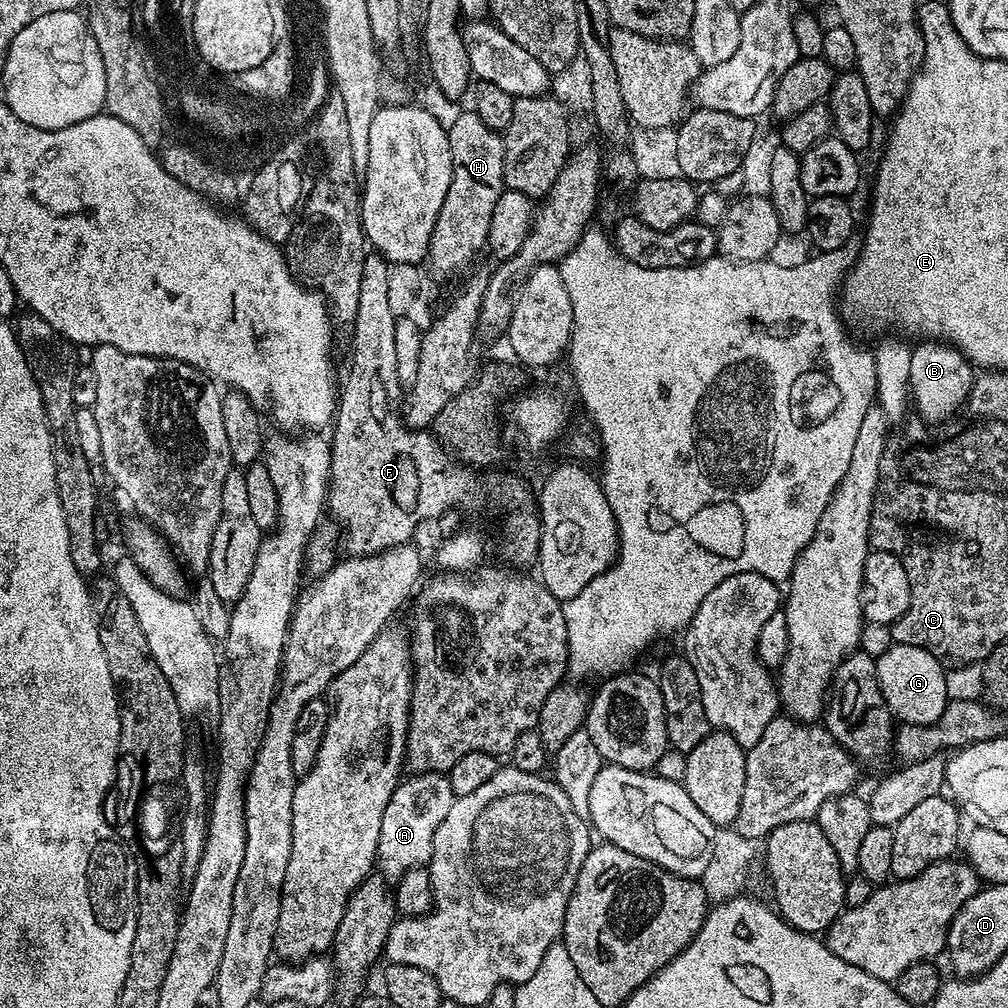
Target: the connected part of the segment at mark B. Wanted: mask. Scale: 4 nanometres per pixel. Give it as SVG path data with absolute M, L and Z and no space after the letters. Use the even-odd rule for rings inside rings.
M920 342L912 348L910 358L910 400L918 411L919 419L937 426L943 420L959 413L968 400L976 382L977 373L967 356L959 348L947 342ZM917 344L920 344L917 346Z

